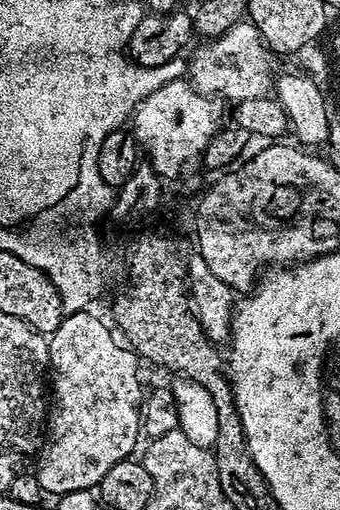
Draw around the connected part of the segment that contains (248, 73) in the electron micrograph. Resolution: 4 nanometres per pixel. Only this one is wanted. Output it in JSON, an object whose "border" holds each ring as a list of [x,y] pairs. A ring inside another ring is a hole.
{"border":[[[245,19],[234,23],[234,27],[226,31],[226,35],[213,37],[207,43],[200,43],[196,50],[194,49],[191,50],[193,53],[188,61],[186,77],[199,93],[223,99],[225,102],[229,101],[228,103],[235,103],[242,99],[267,97],[273,92],[272,60],[274,60],[274,54],[261,41],[258,27],[254,27],[251,21]]]}

